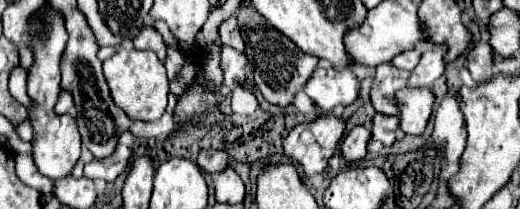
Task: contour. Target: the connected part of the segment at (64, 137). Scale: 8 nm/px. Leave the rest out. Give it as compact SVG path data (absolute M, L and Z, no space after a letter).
M52 16L52 24L48 24L48 44L40 44L40 40L36 40L32 32L32 22L28 22L28 26L30 26L34 58L36 58L28 76L28 96L32 98L32 108L28 108L28 120L32 122L34 128L34 138L32 138L34 162L42 176L56 180L60 176L70 174L80 158L80 134L76 128L76 120L72 116L58 116L54 112L54 104L60 94L58 62L66 46L66 32L64 32L64 24L60 24L60 20L56 22L56 16Z

